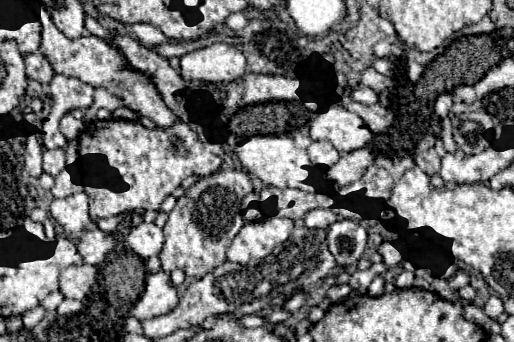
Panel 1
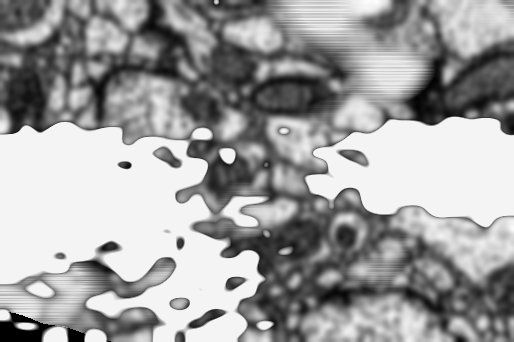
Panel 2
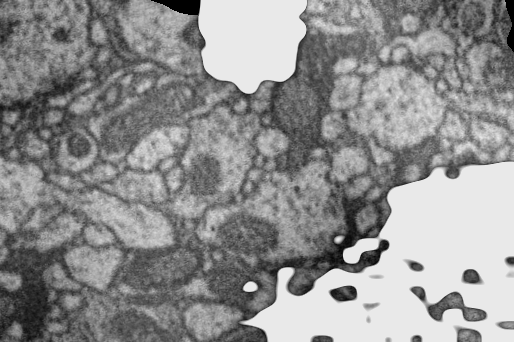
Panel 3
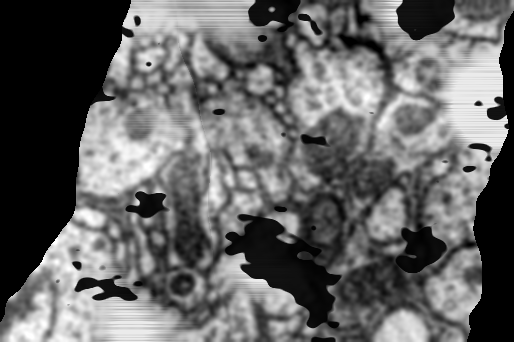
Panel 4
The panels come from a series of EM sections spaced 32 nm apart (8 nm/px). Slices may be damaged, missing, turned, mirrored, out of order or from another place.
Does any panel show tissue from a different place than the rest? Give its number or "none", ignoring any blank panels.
none

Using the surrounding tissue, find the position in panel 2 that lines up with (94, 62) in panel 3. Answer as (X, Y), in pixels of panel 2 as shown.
(306, 313)

